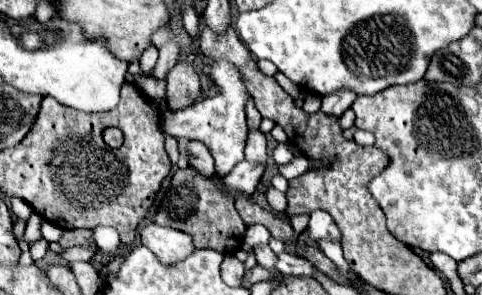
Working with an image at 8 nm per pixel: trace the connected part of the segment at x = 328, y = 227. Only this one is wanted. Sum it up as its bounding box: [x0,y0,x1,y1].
[309,210,339,240]

